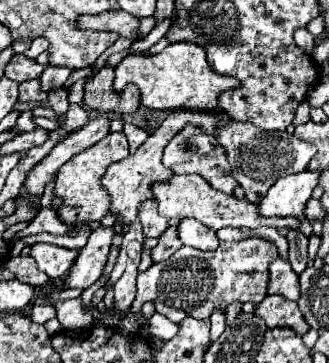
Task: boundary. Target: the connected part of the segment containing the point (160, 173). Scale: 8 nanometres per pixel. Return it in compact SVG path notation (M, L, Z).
M177 111L177 113L171 113L171 115L161 123L161 127L159 127L153 135L149 135L149 139L147 139L135 153L131 153L129 157L125 157L125 159L121 159L121 161L109 165L105 177L101 179L101 185L105 187L105 191L109 191L109 199L111 199L111 203L109 203L109 215L115 217L115 219L121 219L121 223L123 223L123 233L127 233L127 231L129 231L129 225L137 219L137 209L139 209L139 205L141 205L145 199L151 197L151 189L149 189L151 183L153 183L153 181L167 181L167 179L171 177L171 171L169 171L167 167L163 167L163 163L161 163L163 149L165 149L165 145L169 143L169 139L171 139L177 131L181 131L187 123L203 127L205 133L213 133L213 135L217 133L217 131L215 131L215 129L217 129L217 115L199 113L199 111Z

